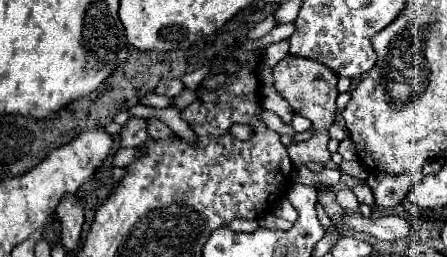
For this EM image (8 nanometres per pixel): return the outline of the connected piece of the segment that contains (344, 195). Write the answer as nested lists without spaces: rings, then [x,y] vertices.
[[[340,188],[340,190],[336,192],[336,202],[338,202],[344,210],[348,210],[348,212],[356,212],[356,210],[358,210],[358,198],[354,196],[354,192],[352,192],[350,188]]]

